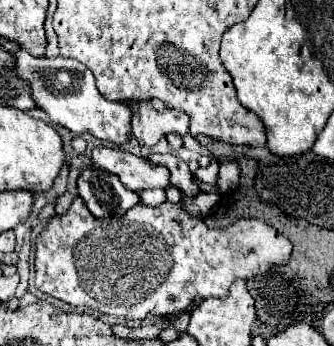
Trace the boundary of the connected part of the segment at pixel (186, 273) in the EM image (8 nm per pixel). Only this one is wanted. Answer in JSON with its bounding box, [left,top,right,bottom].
[36,197,292,319]

